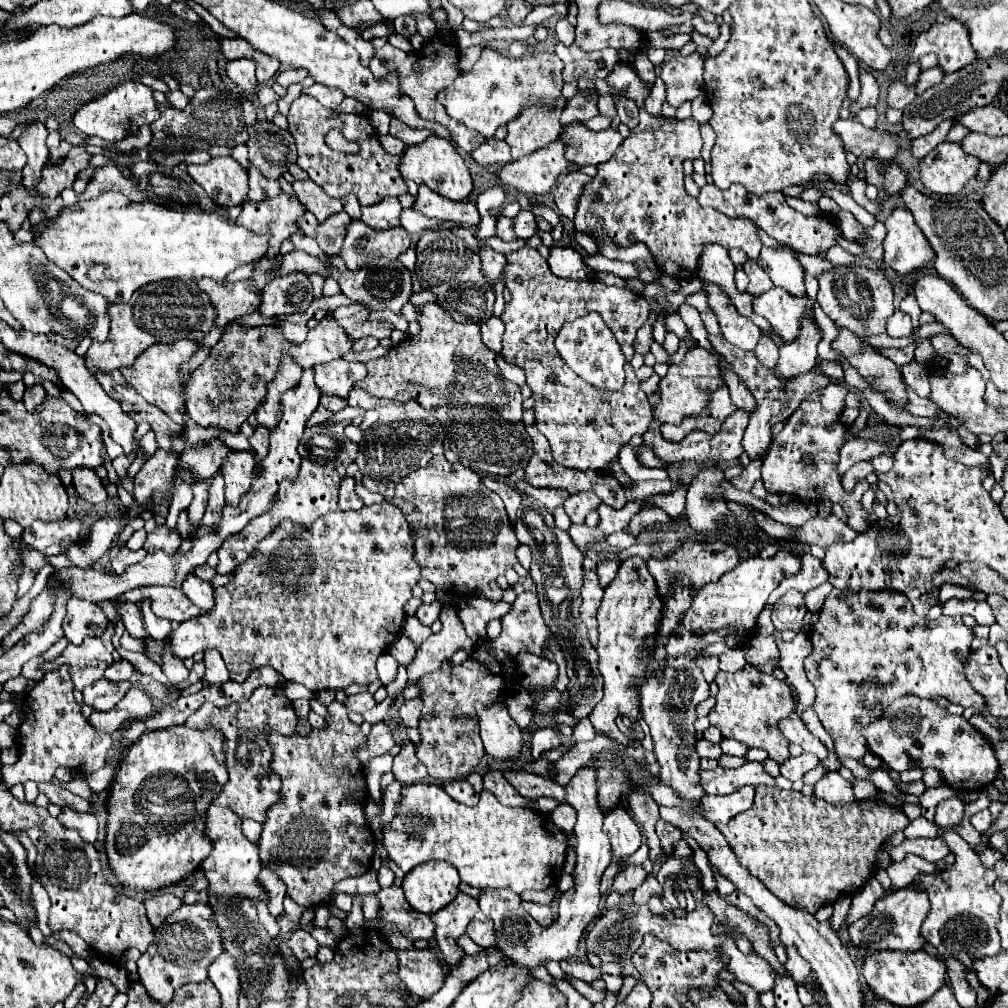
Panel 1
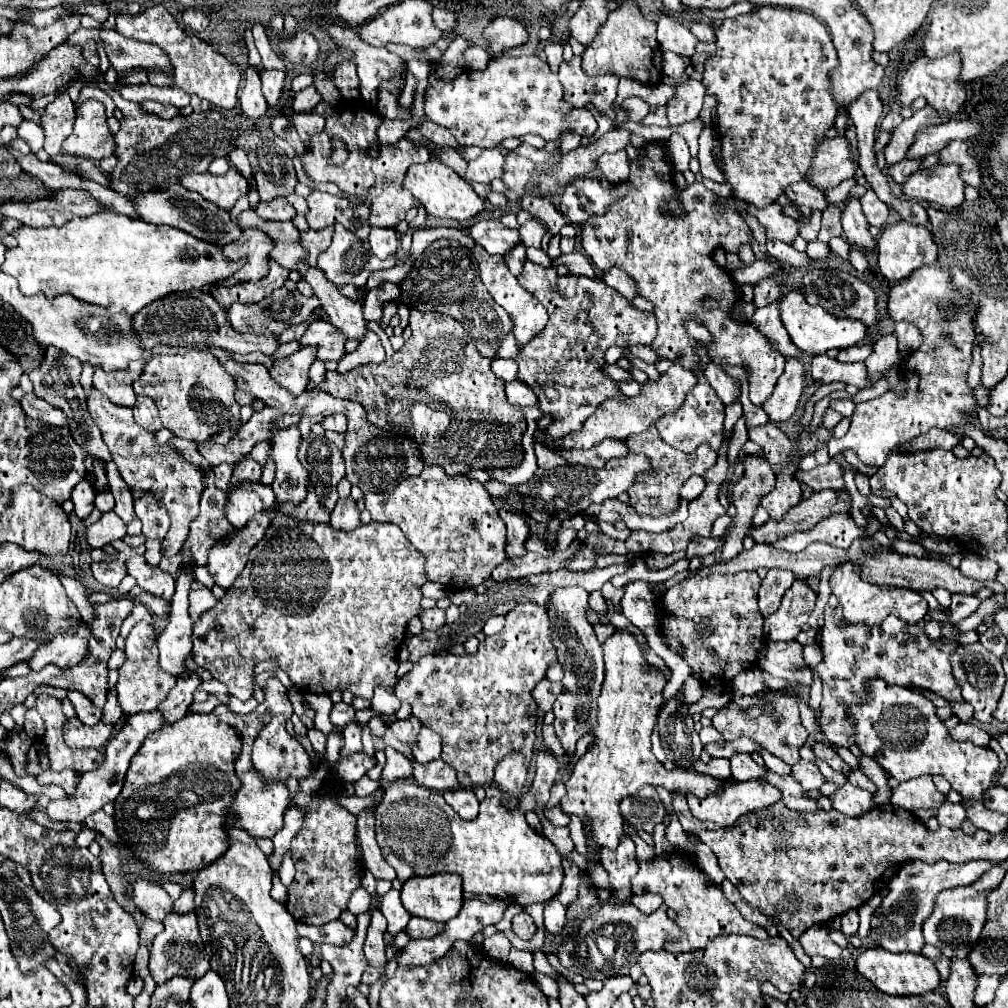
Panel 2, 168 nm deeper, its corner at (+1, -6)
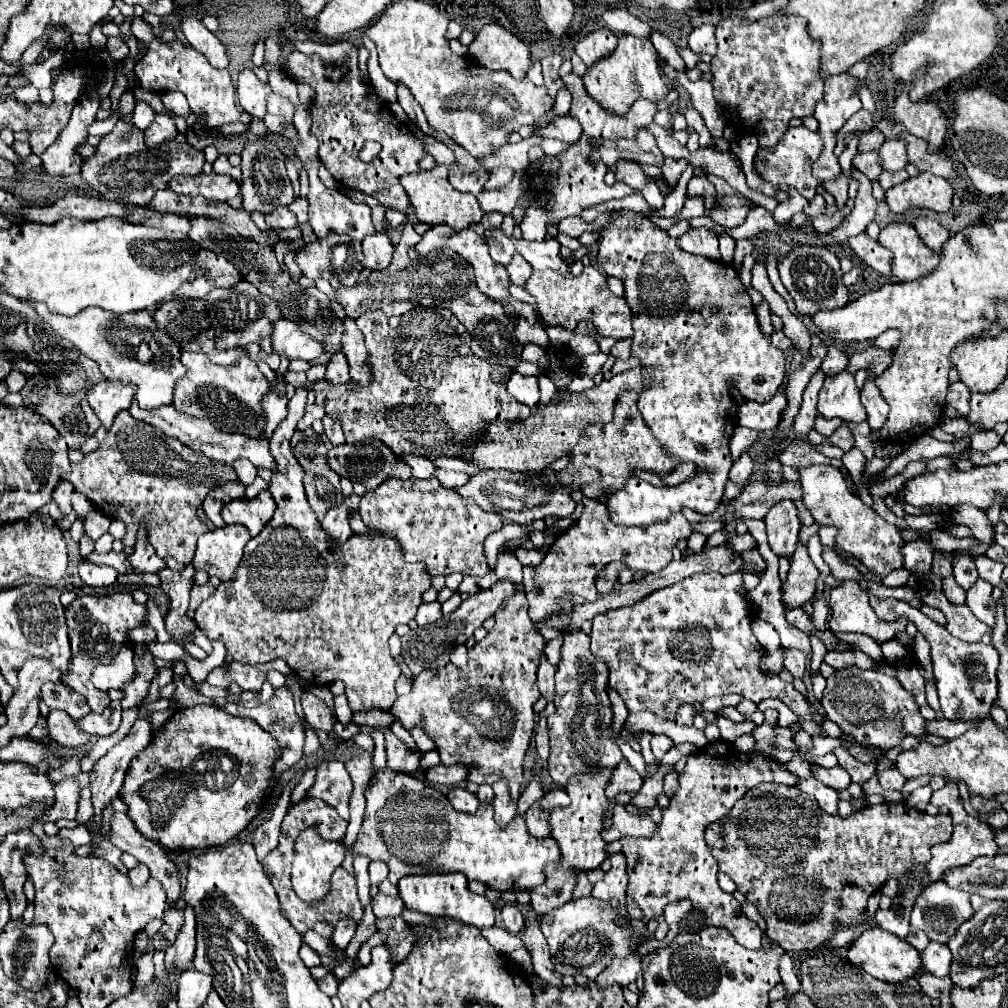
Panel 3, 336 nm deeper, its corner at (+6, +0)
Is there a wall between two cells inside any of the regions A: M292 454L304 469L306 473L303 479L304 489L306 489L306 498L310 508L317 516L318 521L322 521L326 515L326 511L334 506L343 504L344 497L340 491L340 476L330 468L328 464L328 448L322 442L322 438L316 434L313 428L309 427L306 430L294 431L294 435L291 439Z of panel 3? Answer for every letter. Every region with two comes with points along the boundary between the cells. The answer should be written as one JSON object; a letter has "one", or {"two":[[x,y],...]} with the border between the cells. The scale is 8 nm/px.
{"A":"one"}

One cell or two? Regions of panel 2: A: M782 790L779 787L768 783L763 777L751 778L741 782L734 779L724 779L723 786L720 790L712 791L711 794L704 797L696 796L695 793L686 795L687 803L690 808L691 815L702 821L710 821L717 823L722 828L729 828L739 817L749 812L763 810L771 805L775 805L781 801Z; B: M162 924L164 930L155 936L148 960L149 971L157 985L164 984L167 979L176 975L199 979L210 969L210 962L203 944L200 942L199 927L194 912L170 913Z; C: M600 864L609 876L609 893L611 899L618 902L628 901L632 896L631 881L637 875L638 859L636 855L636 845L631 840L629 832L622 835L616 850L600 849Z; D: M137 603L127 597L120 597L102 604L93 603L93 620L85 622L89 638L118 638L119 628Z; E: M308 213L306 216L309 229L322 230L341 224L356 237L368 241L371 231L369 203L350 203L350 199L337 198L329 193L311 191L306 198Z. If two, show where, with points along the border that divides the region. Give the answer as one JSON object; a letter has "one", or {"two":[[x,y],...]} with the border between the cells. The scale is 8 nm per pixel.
{"A":"one","B":"one","C":"one","D":"one","E":"one"}

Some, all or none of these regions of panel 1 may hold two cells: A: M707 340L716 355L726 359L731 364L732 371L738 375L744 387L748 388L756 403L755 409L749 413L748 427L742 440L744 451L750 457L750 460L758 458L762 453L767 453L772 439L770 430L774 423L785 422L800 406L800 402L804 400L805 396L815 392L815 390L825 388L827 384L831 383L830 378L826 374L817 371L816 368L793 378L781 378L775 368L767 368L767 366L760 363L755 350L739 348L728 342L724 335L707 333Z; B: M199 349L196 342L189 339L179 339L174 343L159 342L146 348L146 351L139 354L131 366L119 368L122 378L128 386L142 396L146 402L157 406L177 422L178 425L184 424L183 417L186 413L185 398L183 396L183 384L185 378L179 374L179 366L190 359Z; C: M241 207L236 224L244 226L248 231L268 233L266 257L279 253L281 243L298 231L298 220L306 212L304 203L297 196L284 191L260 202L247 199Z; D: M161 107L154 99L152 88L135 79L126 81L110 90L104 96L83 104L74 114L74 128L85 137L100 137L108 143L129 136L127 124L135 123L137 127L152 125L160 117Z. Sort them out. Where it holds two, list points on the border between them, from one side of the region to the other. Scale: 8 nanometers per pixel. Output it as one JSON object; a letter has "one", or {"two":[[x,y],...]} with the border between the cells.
{"A":"one","B":"one","C":"one","D":"one"}

